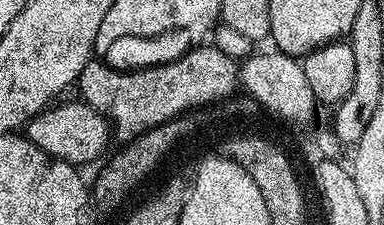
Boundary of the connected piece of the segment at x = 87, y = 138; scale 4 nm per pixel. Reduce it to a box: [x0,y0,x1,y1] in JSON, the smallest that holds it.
[26,100,110,167]

